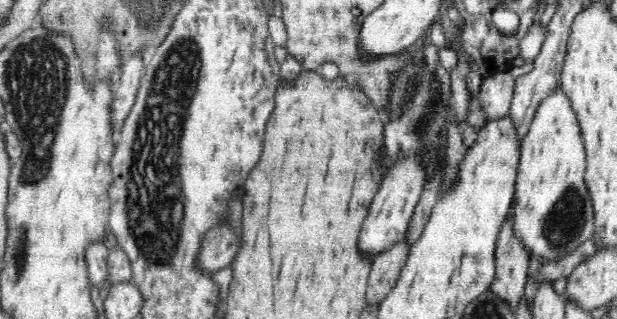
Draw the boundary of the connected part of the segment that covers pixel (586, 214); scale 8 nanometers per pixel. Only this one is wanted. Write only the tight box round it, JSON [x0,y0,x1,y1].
[511,84,595,264]

